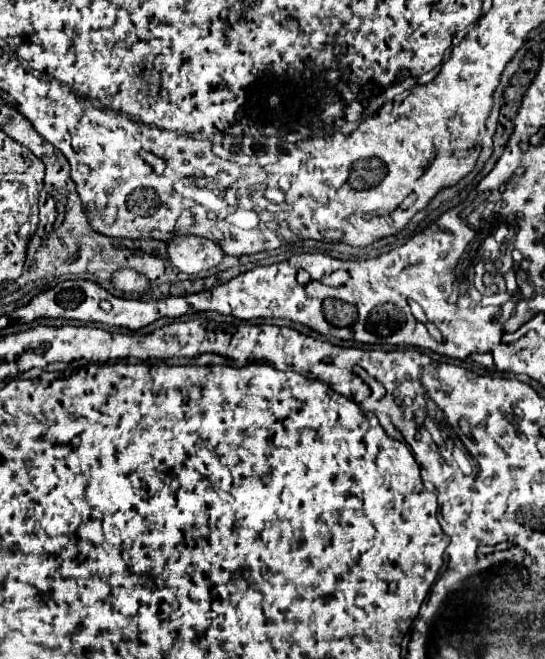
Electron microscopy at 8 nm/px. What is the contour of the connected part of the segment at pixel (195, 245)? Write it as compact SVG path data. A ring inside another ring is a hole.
M173 236L167 242L167 254L173 266L187 274L211 270L219 266L225 256L215 242L199 236Z

